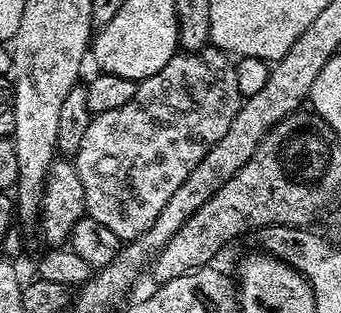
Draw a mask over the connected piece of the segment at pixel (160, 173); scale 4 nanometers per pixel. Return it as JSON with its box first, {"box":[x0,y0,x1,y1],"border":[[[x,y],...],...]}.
{"box":[73,45,244,241],"border":[[[208,45],[202,51],[176,53],[161,73],[153,73],[153,77],[139,83],[129,105],[121,105],[121,109],[92,118],[85,138],[73,156],[81,186],[85,188],[85,205],[90,219],[117,233],[120,241],[136,239],[148,231],[153,221],[157,221],[161,209],[165,209],[169,197],[173,197],[174,191],[181,186],[181,181],[197,169],[201,157],[205,157],[205,153],[225,137],[229,125],[233,125],[233,117],[237,117],[244,100],[238,91],[235,66],[227,52],[214,45]]]}

